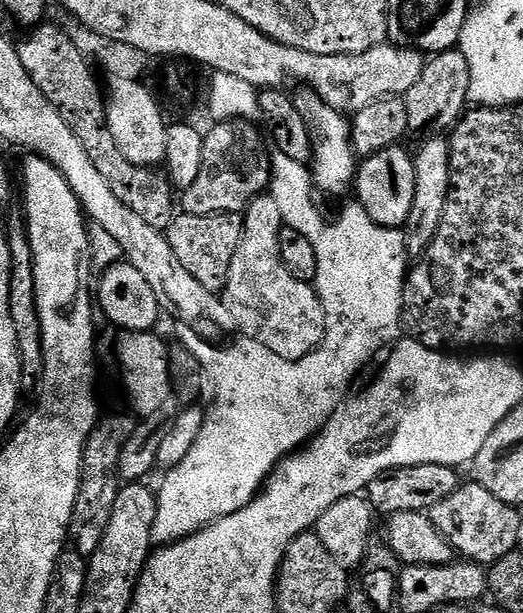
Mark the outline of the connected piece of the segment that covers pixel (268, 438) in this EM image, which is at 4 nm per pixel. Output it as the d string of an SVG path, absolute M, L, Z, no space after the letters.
M274 150L271 155L271 194L275 205L279 205L282 224L303 233L303 237L311 241L311 249L315 249L315 286L317 296L325 306L325 339L316 351L307 353L307 357L284 359L273 356L271 349L248 337L230 347L217 347L221 345L204 339L198 331L192 331L184 325L178 326L176 338L184 347L191 349L191 353L195 353L205 376L202 400L206 409L200 433L189 455L168 468L164 472L165 480L161 488L156 488L153 541L157 545L186 539L206 524L245 507L265 486L265 480L274 467L286 455L292 455L306 446L325 423L338 414L337 406L344 401L357 374L372 361L377 350L380 352L386 344L398 338L400 332L397 330L401 327L401 302L407 296L407 268L411 263L411 257L405 249L404 230L381 227L371 221L363 205L356 201L350 201L334 219L328 219L317 204L319 195L310 168L279 150Z

